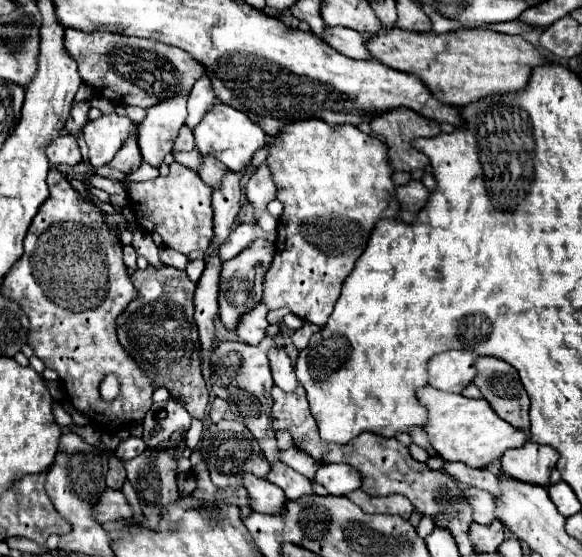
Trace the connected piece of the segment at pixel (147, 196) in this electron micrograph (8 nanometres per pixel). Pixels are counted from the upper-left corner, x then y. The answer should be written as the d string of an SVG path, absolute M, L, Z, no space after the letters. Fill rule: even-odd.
M171 162L169 164L169 176L159 176L151 182L131 182L127 178L121 180L125 184L127 196L131 200L133 206L133 214L135 214L135 222L145 228L147 232L157 232L163 238L163 244L167 248L179 250L183 254L191 254L193 250L201 250L205 252L211 246L213 240L213 208L211 208L211 186L207 186L199 174L193 174L193 170L189 170L187 166L179 164L179 162Z

